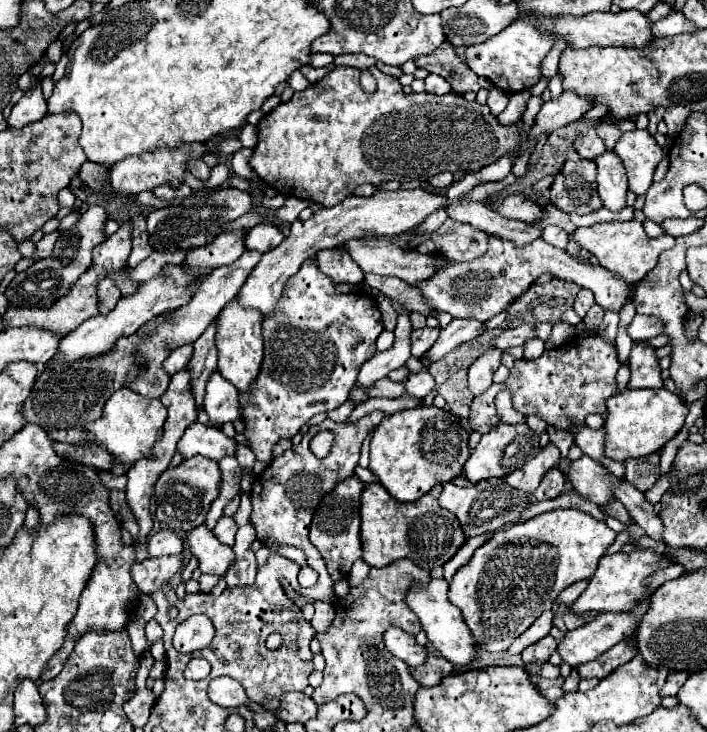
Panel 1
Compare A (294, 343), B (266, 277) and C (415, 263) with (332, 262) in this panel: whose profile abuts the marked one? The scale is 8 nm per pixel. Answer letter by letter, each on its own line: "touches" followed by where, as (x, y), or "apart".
A: touches (325, 273)
B: touches (327, 248)
C: touches (353, 259)

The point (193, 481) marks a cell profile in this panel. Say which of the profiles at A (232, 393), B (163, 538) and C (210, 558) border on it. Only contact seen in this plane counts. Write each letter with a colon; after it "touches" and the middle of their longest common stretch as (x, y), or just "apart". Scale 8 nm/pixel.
A: apart
B: touches (170, 529)
C: touches (195, 527)

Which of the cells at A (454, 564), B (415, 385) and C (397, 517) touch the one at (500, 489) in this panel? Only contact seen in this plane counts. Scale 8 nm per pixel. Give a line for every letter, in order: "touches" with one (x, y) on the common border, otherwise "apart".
A: touches (480, 534)
B: apart
C: touches (451, 511)

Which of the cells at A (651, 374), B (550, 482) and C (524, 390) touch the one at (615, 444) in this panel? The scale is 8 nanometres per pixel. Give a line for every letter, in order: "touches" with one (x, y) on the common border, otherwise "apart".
A: touches (645, 388)
B: apart
C: touches (607, 399)

